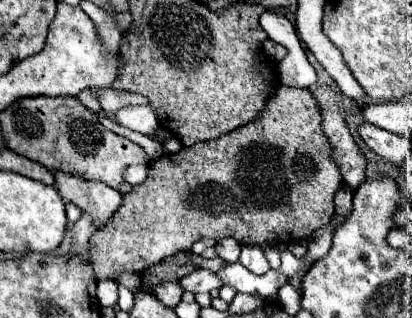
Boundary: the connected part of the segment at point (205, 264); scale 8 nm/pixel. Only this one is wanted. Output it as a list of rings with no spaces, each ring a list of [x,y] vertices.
[[[190,253],[190,257],[192,257],[192,261],[194,261],[198,267],[208,269],[208,271],[216,271],[216,269],[220,269],[220,265],[224,265],[224,259],[220,259],[220,257],[216,257],[216,259],[204,259],[204,257],[194,255],[194,253]]]

